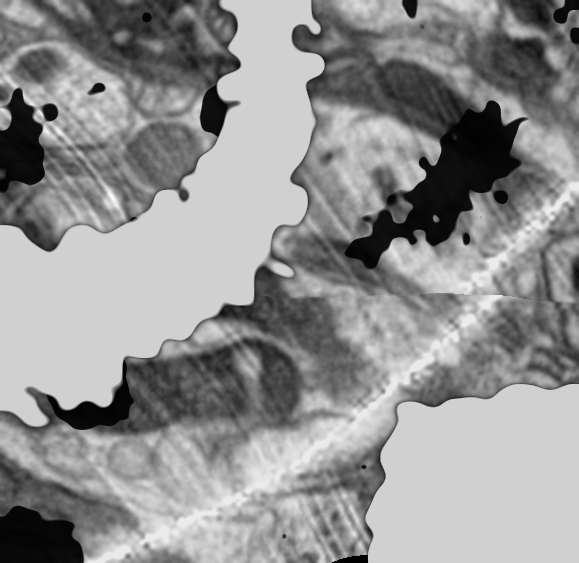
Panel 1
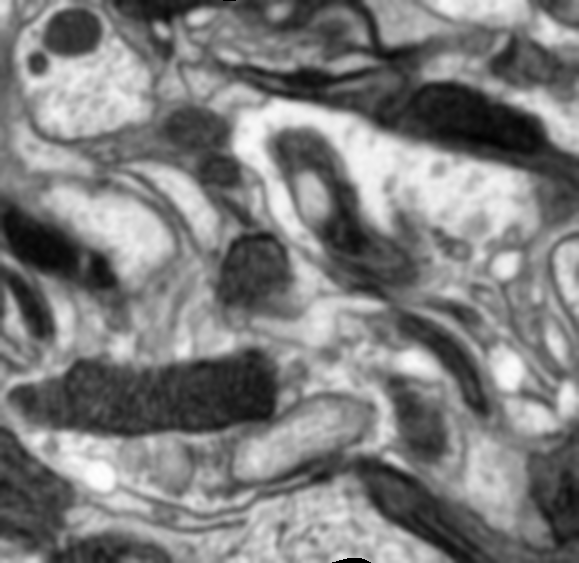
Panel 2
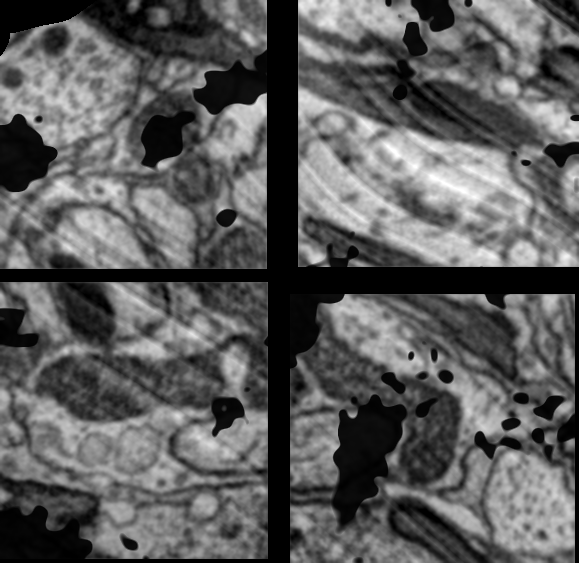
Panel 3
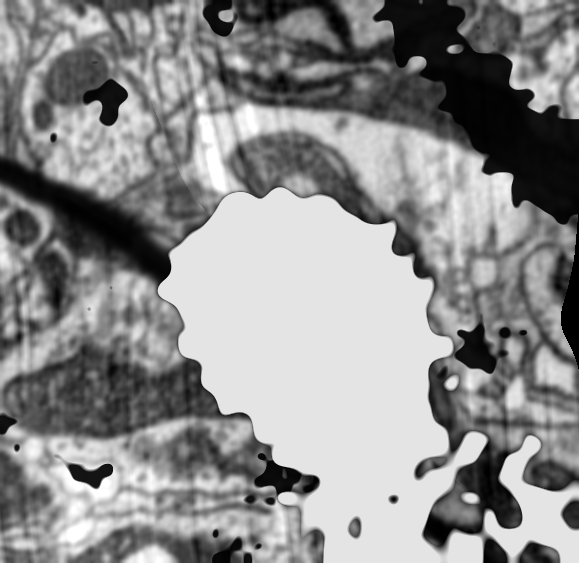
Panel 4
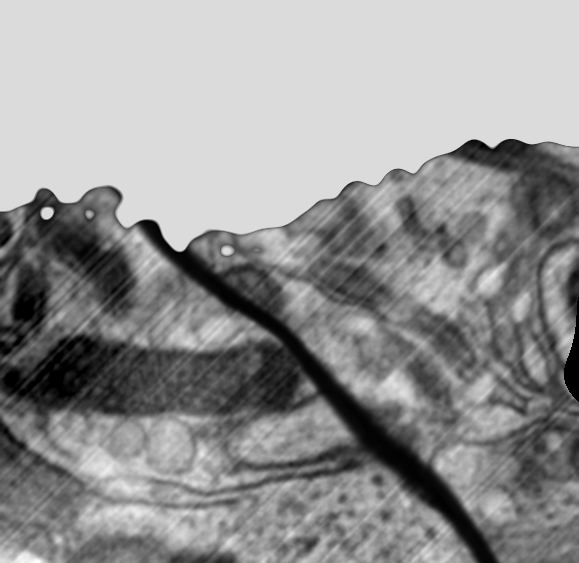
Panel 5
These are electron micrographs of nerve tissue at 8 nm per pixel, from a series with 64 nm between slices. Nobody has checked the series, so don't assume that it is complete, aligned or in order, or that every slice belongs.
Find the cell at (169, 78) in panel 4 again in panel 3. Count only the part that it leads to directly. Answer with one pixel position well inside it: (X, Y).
(178, 68)

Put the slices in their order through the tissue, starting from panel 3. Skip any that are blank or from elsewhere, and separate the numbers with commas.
3, 1, 5, 2, 4

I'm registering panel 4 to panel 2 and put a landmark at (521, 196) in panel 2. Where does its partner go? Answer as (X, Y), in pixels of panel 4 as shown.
(498, 200)

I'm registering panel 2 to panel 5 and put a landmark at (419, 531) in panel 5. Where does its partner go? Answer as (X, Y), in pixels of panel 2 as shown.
(395, 550)

